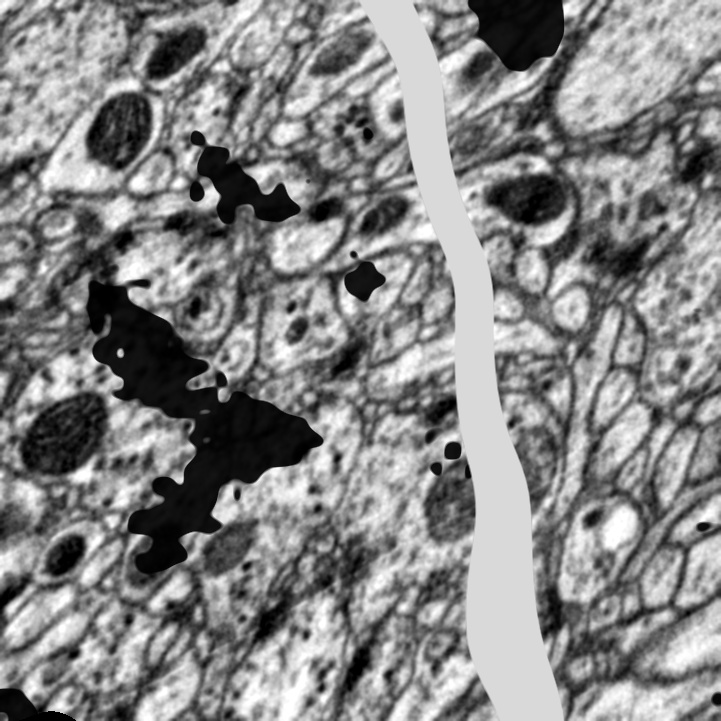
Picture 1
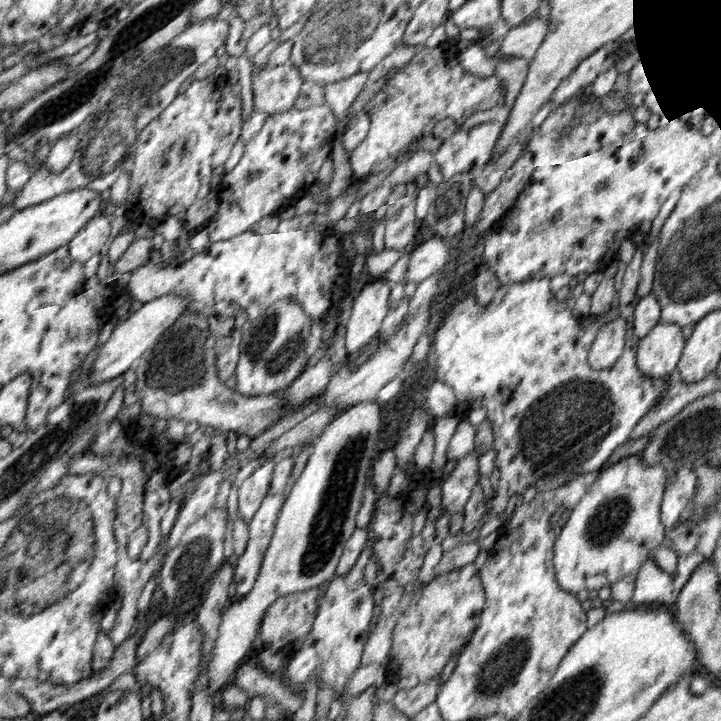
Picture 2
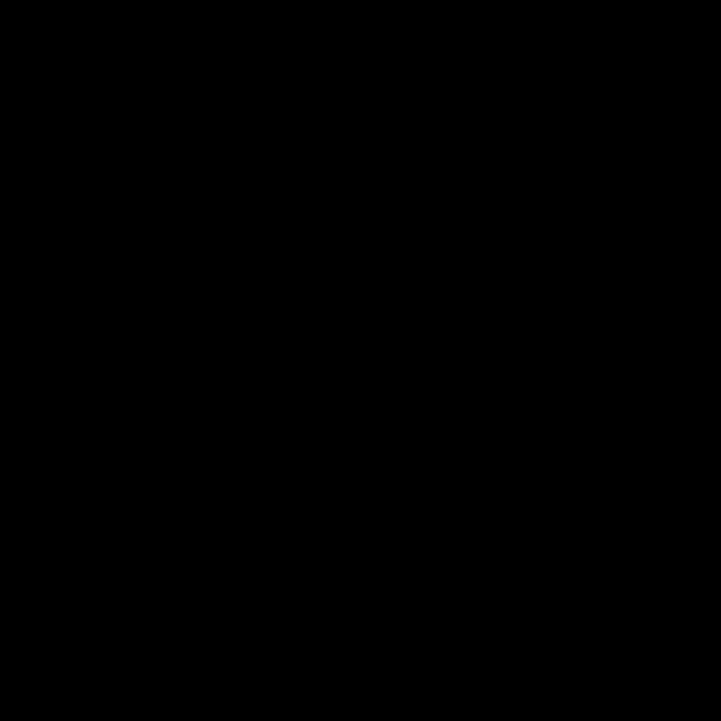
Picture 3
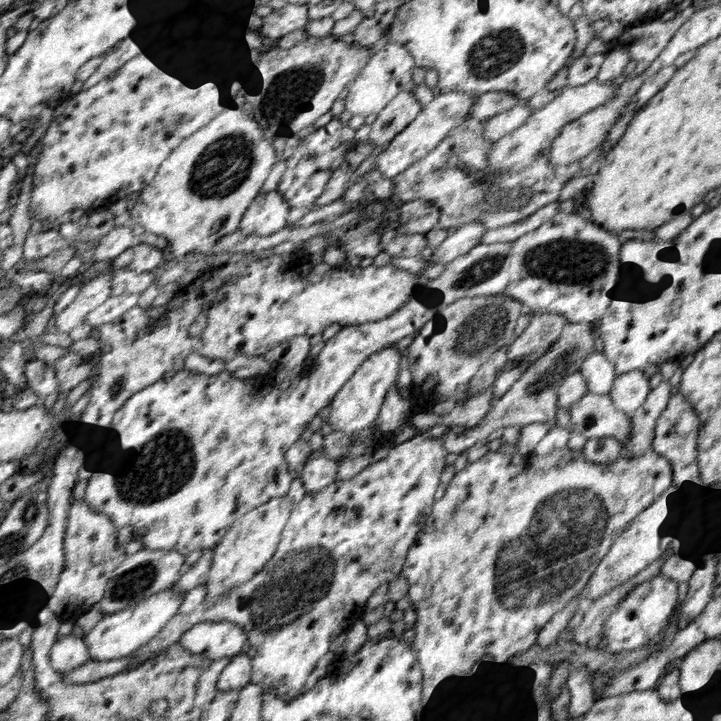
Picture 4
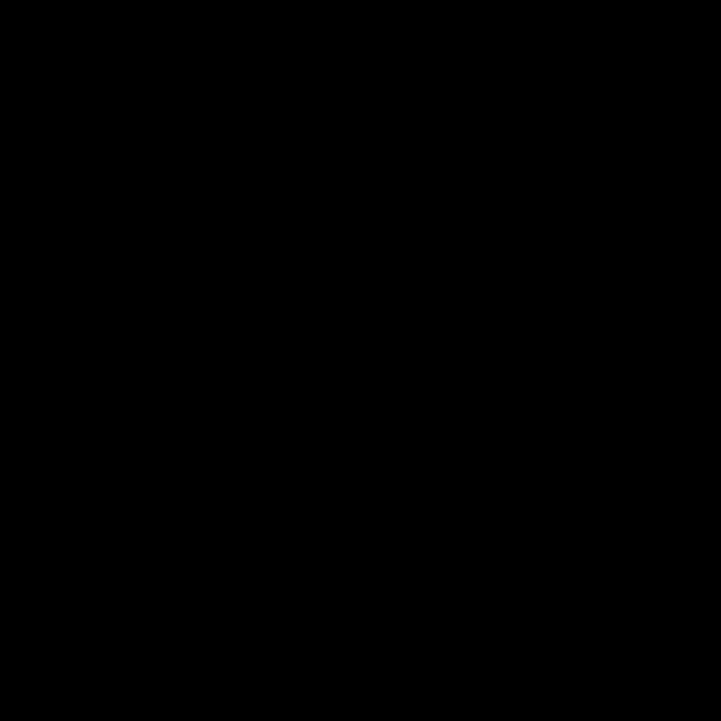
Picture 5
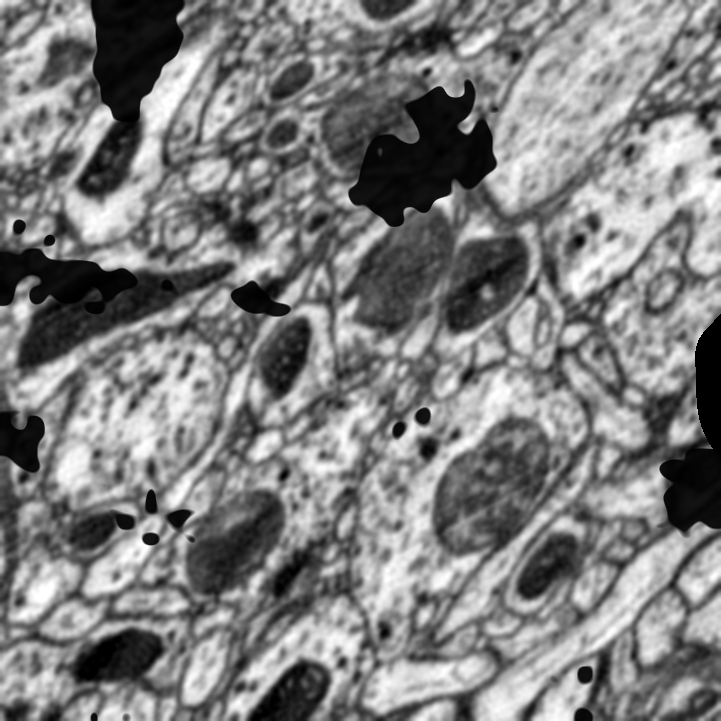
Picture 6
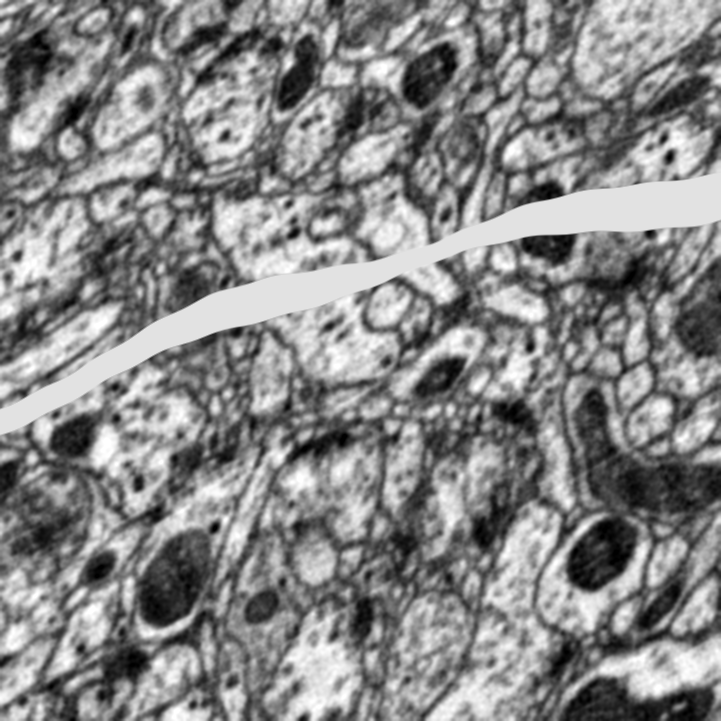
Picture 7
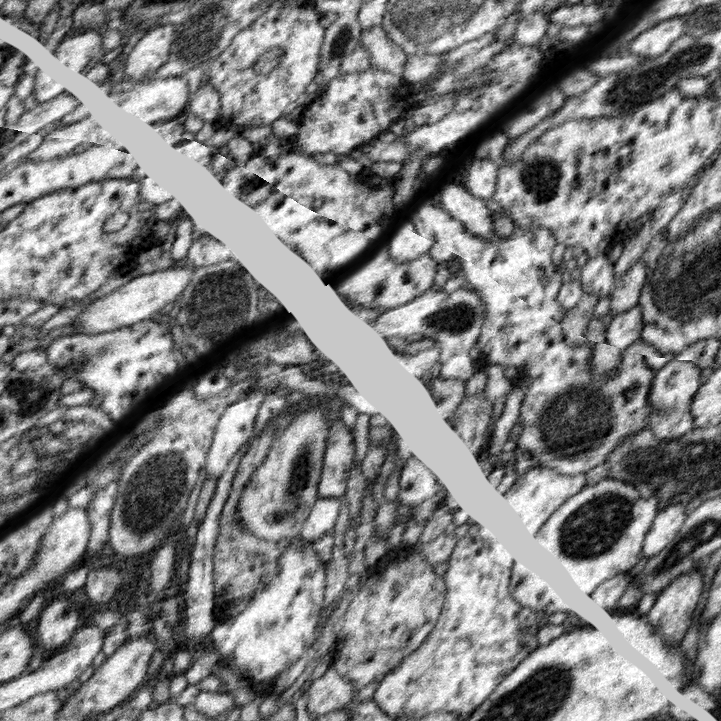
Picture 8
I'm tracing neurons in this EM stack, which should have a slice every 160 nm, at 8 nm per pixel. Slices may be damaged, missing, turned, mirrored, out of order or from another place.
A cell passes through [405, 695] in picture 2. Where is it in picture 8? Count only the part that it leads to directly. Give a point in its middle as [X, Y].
[331, 691]

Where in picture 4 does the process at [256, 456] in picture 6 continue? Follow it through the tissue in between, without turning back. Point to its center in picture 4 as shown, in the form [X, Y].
[320, 473]

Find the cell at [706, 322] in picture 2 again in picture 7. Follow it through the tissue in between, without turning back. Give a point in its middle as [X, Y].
[692, 434]

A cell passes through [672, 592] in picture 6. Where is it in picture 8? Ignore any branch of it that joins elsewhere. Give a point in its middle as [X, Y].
[671, 520]

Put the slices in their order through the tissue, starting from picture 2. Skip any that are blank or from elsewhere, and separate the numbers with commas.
2, 8, 7, 1, 4, 6

